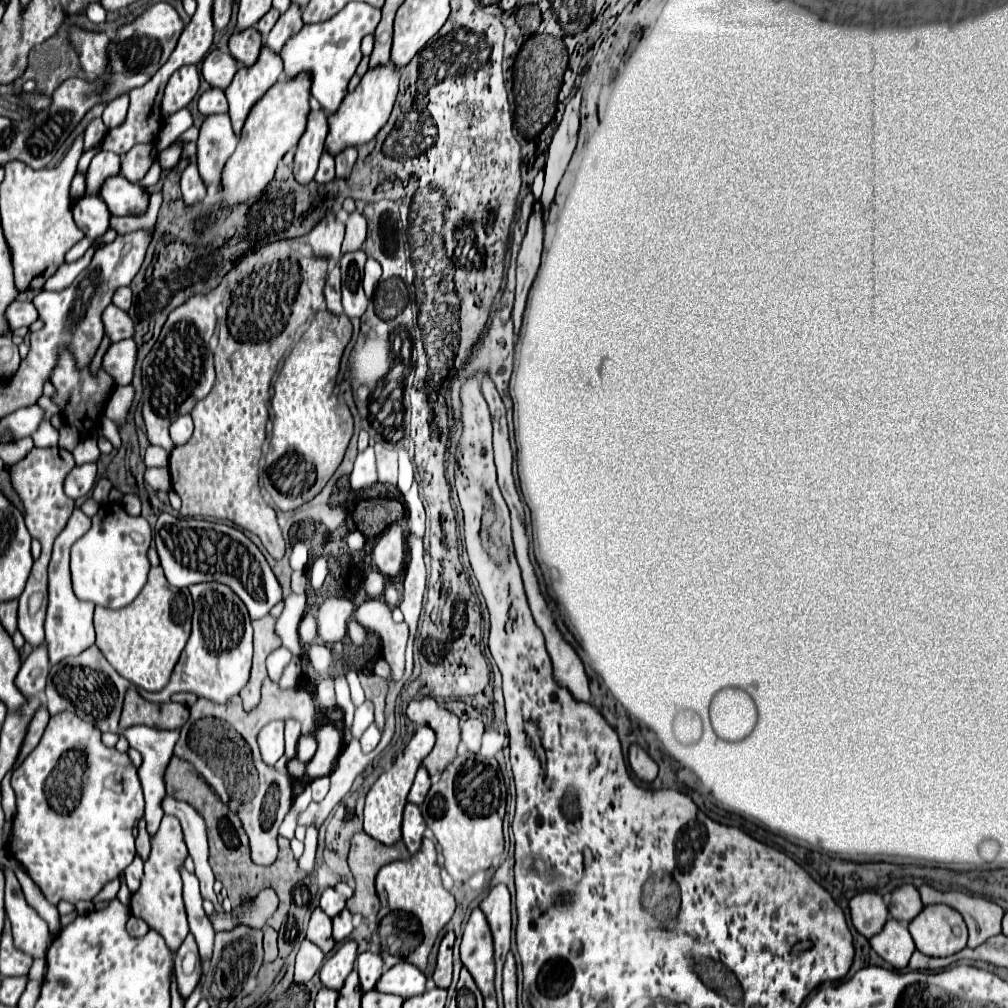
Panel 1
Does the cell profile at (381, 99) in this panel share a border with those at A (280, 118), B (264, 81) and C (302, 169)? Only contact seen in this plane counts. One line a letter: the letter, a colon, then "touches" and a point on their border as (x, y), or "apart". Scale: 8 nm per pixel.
A: apart
B: apart
C: touches (327, 133)

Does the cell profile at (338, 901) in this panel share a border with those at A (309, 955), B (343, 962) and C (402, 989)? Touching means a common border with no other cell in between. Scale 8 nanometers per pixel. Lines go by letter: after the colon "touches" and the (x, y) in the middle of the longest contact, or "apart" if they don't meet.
A: apart
B: apart
C: apart

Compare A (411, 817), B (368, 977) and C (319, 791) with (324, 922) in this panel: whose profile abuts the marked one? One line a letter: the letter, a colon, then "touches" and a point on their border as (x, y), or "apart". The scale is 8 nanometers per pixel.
A: apart
B: apart
C: apart

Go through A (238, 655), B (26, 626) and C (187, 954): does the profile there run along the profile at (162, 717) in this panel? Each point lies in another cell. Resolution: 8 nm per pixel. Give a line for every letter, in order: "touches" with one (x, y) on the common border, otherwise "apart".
A: touches (151, 701)
B: apart
C: apart

